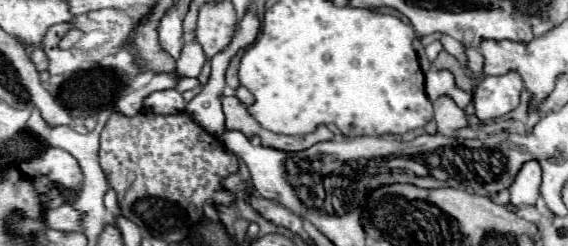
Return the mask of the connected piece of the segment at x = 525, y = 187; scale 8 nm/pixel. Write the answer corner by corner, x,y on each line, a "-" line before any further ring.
537,160
525,162
521,166
511,190
511,204
535,204
541,186
541,166

